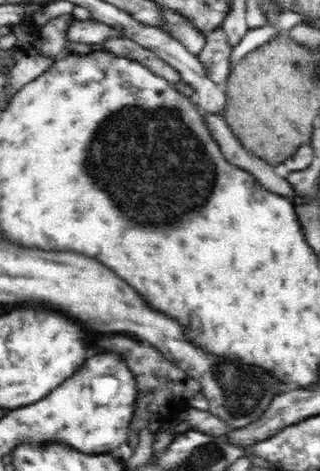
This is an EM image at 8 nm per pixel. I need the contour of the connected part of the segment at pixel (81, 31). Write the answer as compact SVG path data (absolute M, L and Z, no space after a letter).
M75 18L68 25L66 36L75 43L85 43L91 47L97 43L102 44L109 38L120 38L124 35L118 29L100 21L93 19L81 21Z

